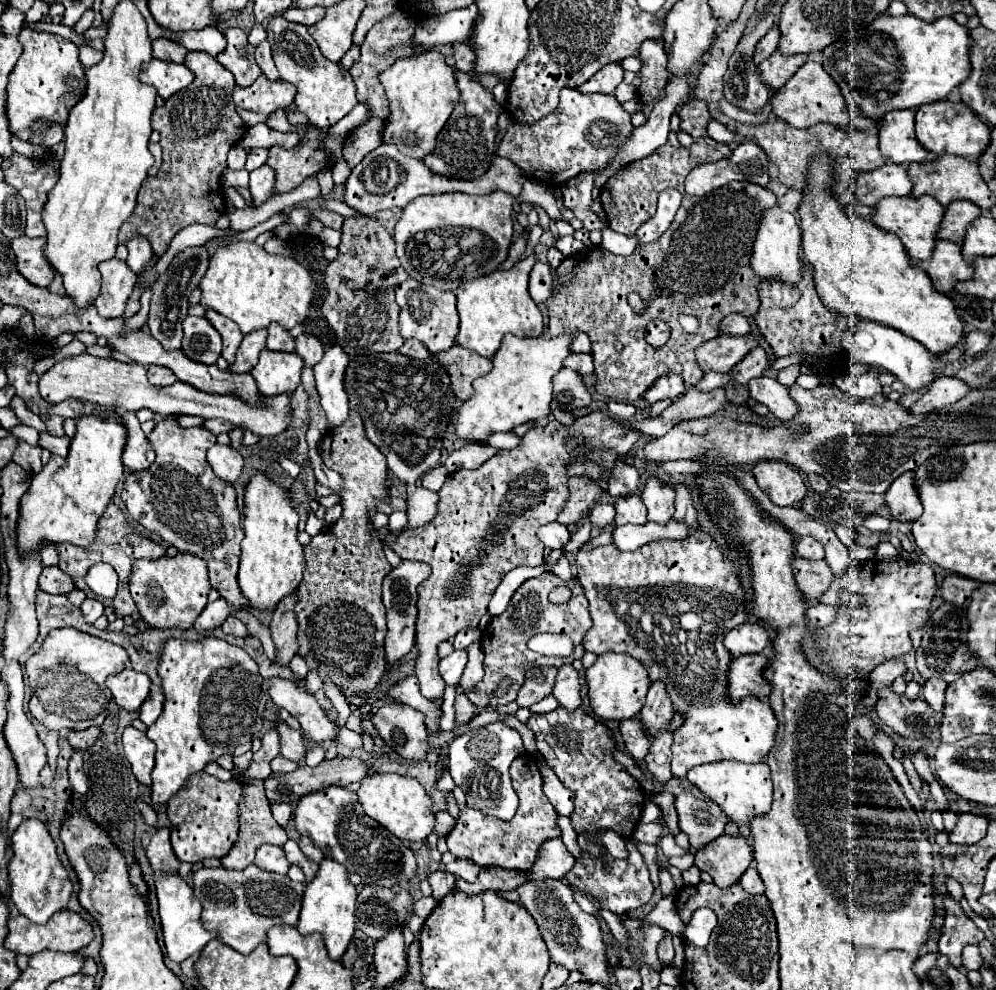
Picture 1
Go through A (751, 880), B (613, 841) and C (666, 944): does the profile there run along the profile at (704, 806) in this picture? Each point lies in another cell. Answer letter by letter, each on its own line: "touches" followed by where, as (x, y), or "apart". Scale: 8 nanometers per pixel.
A: apart
B: apart
C: apart

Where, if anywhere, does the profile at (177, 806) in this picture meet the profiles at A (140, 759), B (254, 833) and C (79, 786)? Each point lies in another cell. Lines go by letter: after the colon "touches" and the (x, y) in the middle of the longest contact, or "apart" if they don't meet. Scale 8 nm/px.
A: apart
B: touches (238, 822)
C: apart

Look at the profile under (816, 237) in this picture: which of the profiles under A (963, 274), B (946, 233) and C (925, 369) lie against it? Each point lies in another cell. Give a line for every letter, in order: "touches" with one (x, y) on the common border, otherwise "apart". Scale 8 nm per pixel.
A: touches (931, 280)
B: apart
C: touches (899, 332)

